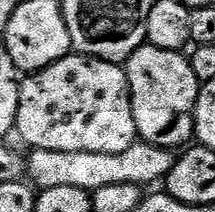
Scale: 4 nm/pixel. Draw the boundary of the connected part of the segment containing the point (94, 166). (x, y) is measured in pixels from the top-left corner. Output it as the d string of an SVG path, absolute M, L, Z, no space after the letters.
M139 140L130 148L126 148L126 152L32 150L29 155L26 158L26 174L37 191L46 188L82 188L91 192L106 188L109 184L138 184L148 188L151 187L151 182L163 183L177 160L173 151Z

